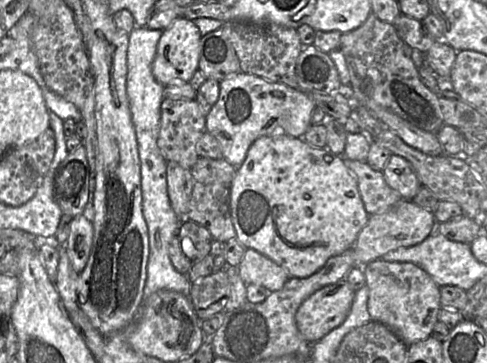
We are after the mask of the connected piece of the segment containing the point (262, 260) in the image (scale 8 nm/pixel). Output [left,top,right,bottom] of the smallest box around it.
[238,248,290,292]

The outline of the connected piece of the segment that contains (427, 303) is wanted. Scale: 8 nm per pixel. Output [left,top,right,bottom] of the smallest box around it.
[362,258,442,346]

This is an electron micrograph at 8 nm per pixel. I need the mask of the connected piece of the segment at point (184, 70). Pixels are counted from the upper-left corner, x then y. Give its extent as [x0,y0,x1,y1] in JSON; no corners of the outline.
[152,19,201,87]

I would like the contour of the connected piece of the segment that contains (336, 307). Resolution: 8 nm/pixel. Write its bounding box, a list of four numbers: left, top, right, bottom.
[295,279,355,345]

